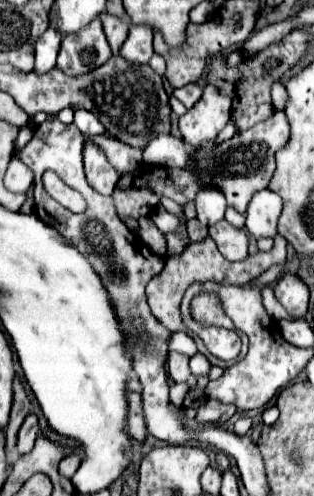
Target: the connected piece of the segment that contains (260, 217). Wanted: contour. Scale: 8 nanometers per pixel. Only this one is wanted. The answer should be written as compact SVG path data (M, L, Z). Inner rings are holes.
M263 189L257 195L253 195L249 207L247 207L247 223L245 227L249 233L259 237L275 237L277 235L277 221L283 209L283 201L277 193Z

